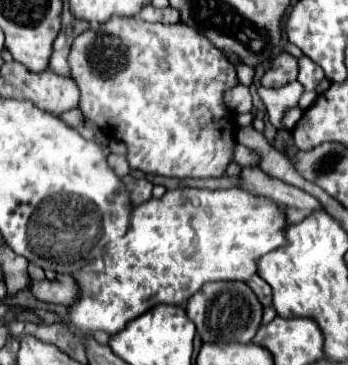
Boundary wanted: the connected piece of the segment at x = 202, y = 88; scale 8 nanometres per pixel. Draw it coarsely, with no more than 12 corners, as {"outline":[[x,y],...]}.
{"outline":[[186,25],[72,43],[80,109],[132,169],[222,177],[234,65]]}

